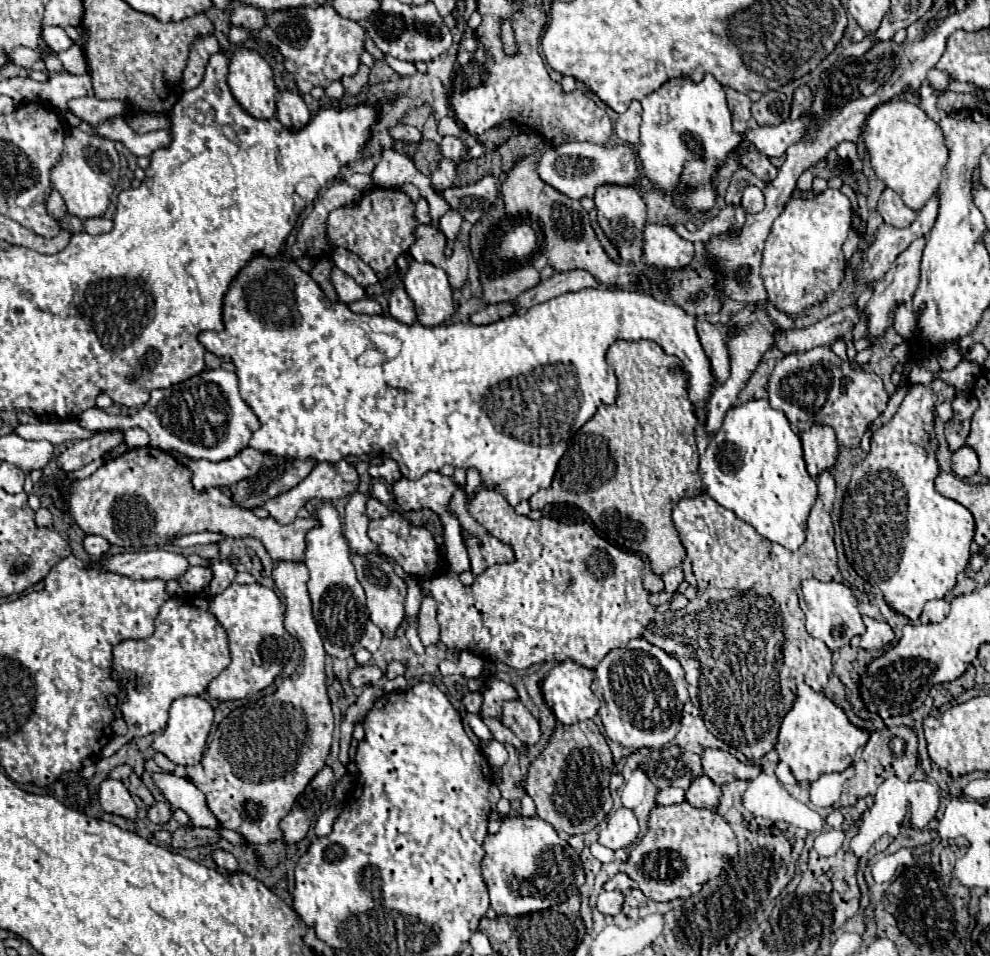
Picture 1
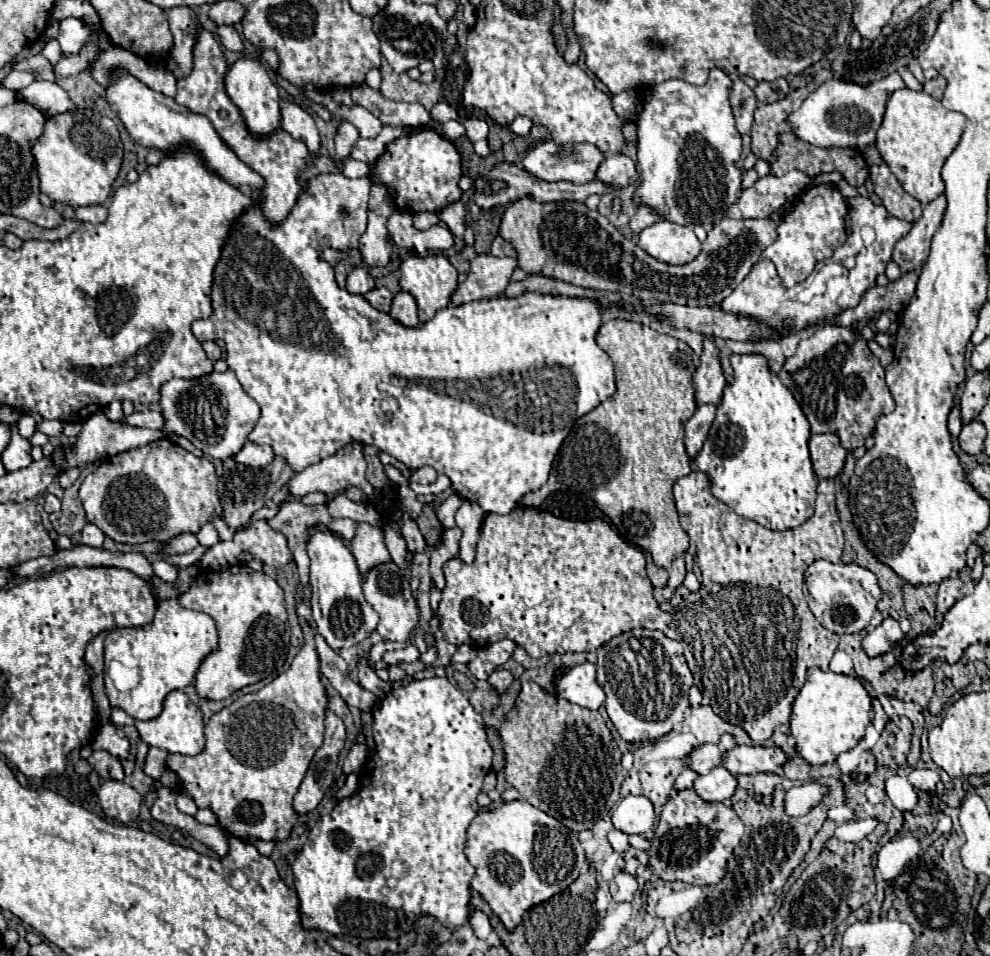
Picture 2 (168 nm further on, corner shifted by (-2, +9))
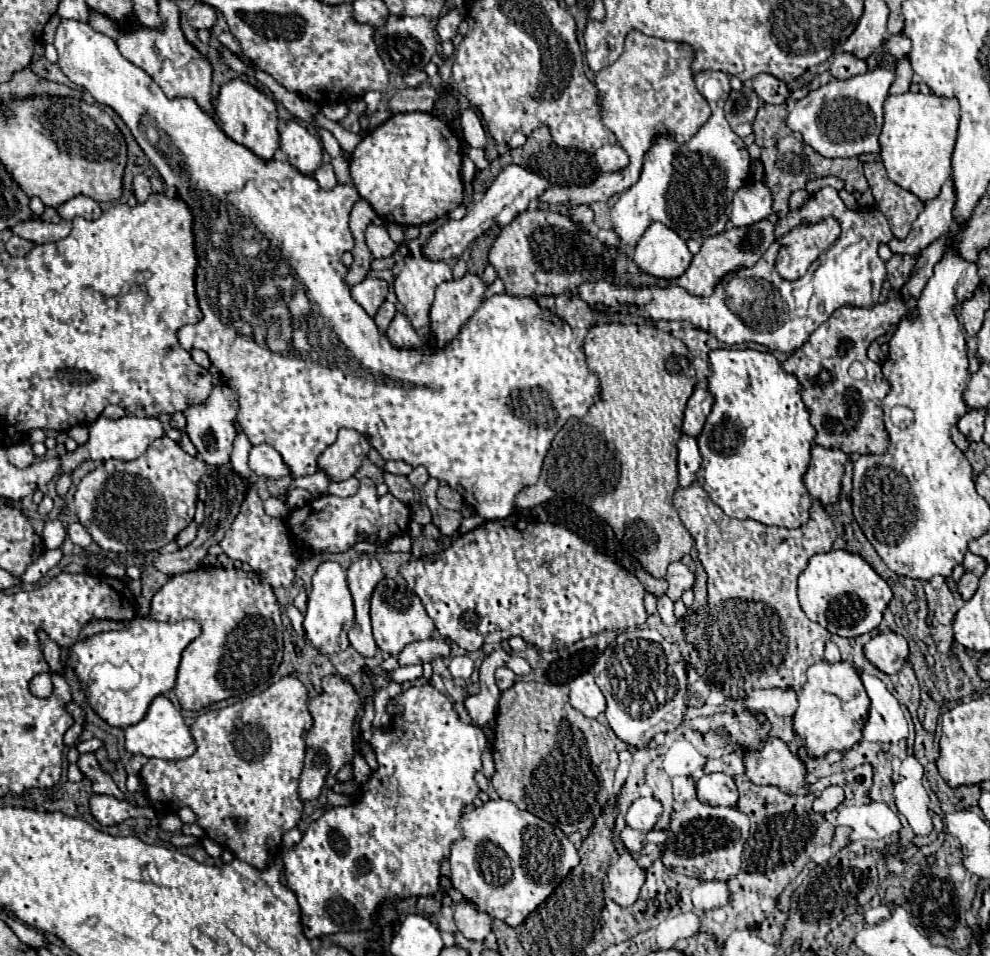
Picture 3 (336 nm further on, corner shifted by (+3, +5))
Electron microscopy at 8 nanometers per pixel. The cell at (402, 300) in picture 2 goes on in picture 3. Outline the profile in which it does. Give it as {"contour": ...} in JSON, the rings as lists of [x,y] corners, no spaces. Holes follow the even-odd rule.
{"contour":[[[396,313],[396,317],[392,319],[392,323],[386,331],[386,337],[398,349],[416,349],[422,345],[418,333],[412,329],[412,325],[404,313]]]}

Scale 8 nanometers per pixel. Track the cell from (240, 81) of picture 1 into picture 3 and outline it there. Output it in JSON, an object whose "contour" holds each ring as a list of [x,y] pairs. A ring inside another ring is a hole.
{"contour":[[[234,79],[226,85],[222,85],[218,101],[214,105],[216,119],[224,133],[234,139],[236,143],[248,147],[252,153],[256,153],[262,161],[272,161],[276,149],[280,147],[280,135],[278,135],[278,113],[276,103],[260,93],[250,83],[244,83],[240,79]]]}

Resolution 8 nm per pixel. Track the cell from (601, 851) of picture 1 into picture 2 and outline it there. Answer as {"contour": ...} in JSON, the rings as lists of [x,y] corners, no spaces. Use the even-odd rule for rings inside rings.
{"contour":[[[609,831],[607,833],[607,841],[611,843],[611,847],[613,847],[613,851],[617,851],[617,853],[623,853],[623,851],[627,851],[629,849],[629,843],[627,843],[627,835],[625,833],[621,833],[621,831]]]}

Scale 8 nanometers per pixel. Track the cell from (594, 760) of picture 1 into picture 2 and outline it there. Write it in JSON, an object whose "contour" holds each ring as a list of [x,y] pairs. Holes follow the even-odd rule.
{"contour":[[[523,683],[515,709],[501,727],[505,779],[525,801],[559,819],[569,831],[591,829],[619,801],[621,753],[599,711],[547,695],[537,683]]]}

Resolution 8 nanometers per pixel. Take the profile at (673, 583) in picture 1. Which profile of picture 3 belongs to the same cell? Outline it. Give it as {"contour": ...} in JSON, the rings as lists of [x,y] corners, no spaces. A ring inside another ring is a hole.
{"contour":[[[670,563],[668,567],[668,575],[666,575],[666,581],[668,581],[668,591],[666,595],[672,599],[672,601],[678,601],[680,595],[686,591],[686,589],[692,589],[694,583],[696,583],[696,575],[684,565],[684,563]]]}

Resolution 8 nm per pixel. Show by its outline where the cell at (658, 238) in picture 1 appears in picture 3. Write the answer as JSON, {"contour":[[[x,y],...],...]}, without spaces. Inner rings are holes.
{"contour":[[[652,223],[634,249],[634,263],[656,279],[680,277],[692,261],[686,241],[662,223]]]}

